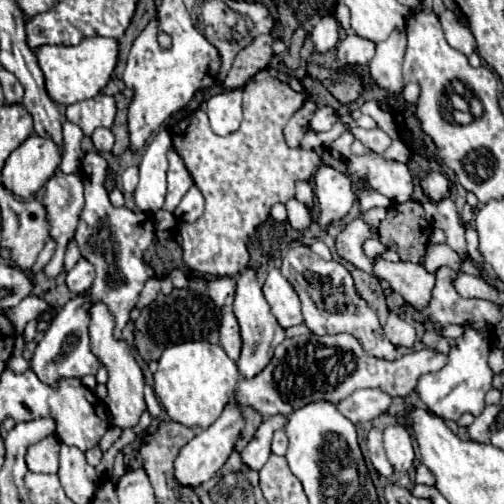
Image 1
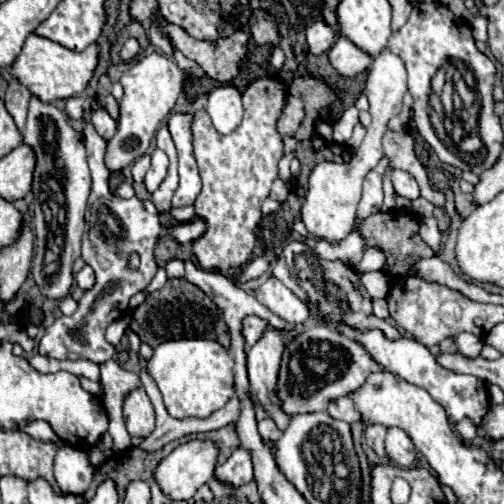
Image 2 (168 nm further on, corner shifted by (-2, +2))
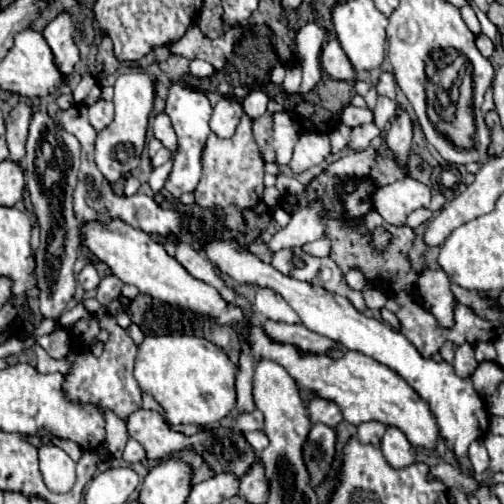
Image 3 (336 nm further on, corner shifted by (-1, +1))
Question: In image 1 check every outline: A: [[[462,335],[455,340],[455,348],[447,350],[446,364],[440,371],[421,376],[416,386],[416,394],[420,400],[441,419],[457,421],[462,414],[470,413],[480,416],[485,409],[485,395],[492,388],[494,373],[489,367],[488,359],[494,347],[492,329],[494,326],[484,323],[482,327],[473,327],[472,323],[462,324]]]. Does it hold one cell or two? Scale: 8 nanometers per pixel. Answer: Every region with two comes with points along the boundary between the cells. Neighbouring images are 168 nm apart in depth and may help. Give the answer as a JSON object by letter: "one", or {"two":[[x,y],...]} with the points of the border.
{"A":"one"}

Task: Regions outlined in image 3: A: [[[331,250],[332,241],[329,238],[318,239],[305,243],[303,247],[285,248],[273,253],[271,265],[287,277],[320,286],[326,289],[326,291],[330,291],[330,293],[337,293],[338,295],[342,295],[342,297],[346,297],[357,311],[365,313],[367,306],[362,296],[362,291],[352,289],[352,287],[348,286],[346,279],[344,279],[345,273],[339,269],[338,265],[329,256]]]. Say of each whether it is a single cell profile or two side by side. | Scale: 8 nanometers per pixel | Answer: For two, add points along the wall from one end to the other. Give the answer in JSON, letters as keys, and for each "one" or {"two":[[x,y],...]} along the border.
{"A":{"two":[[300,248],[315,256],[328,256]]}}

